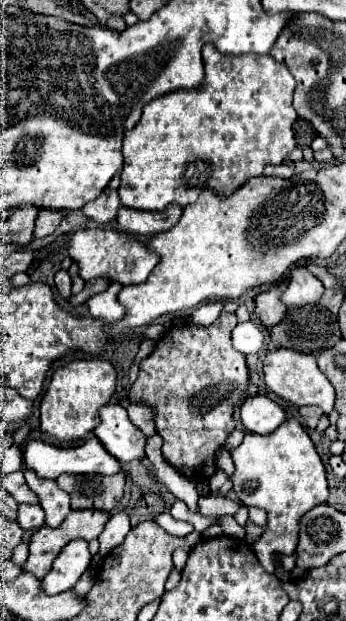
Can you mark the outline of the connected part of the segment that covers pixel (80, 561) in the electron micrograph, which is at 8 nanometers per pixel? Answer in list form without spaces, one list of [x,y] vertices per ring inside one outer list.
[[[72,540],[68,546],[64,546],[60,558],[54,560],[54,566],[46,578],[42,578],[42,590],[50,596],[70,590],[86,572],[90,560],[92,556],[88,552],[88,542]]]

